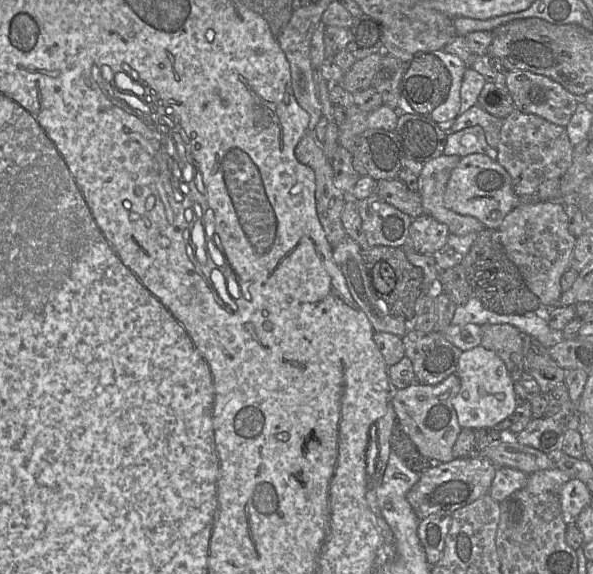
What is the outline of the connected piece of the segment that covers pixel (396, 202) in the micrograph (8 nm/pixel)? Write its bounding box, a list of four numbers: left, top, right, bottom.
[376,178,424,219]

